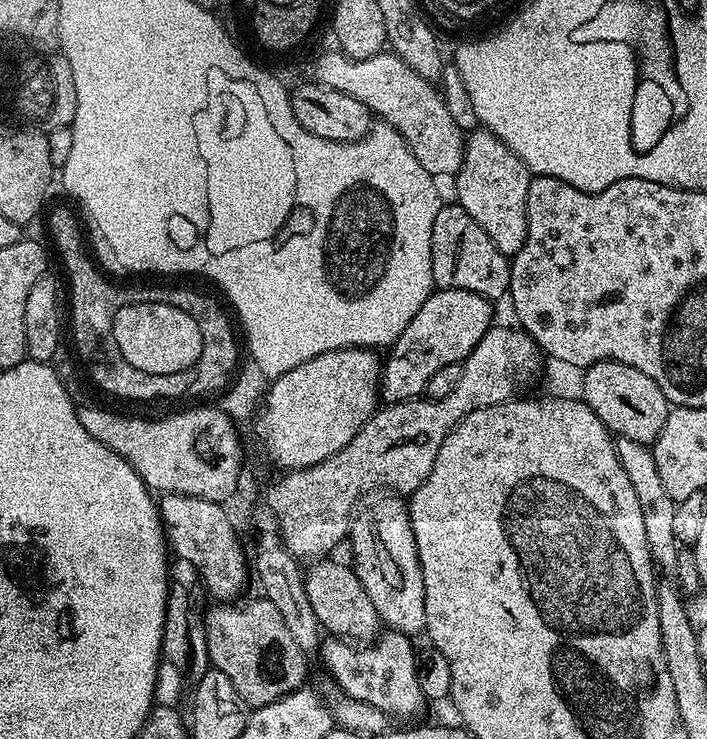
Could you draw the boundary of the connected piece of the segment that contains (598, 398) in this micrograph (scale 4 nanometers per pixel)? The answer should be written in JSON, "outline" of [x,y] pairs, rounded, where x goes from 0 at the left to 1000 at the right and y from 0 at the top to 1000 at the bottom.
{"outline":[[[853,487],[844,493],[837,493],[826,499],[826,509],[825,543],[835,549],[835,555],[840,555],[840,560],[846,560],[846,566],[856,574],[867,591],[891,593],[897,598],[908,598],[918,604],[928,597],[945,564],[948,548],[942,533],[936,533],[936,528],[931,528],[931,517],[925,517],[925,512],[908,506],[908,501],[897,501],[897,495],[867,487]]]}

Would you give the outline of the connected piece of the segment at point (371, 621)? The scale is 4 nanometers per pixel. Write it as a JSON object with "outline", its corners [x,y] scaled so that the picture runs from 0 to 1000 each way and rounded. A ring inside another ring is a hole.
{"outline":[[[454,755],[437,762],[429,775],[433,805],[448,832],[448,842],[471,862],[494,869],[525,869],[540,850],[535,825],[529,825],[529,815],[523,815],[523,804],[518,804],[502,773],[491,762],[479,763],[470,756],[475,755]]]}

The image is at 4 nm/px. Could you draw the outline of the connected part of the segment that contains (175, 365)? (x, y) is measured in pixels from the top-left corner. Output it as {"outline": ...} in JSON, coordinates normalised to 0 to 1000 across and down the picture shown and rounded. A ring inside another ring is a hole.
{"outline":[[[195,409],[173,414],[158,432],[161,463],[187,497],[209,506],[240,507],[276,499],[286,479],[286,452],[280,436],[257,419],[229,409]]]}

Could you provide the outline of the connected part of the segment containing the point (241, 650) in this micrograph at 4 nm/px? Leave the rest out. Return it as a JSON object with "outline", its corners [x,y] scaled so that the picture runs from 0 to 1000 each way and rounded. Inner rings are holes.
{"outline":[[[375,809],[349,812],[296,821],[289,842],[298,903],[314,907],[345,951],[361,961],[431,930],[436,899],[388,816]]]}

